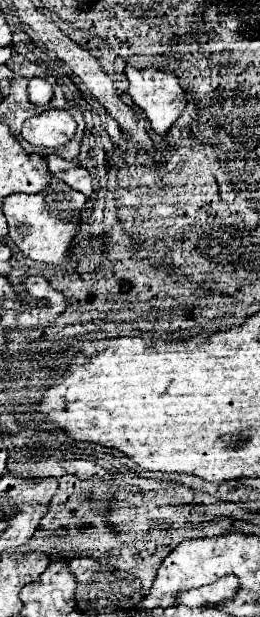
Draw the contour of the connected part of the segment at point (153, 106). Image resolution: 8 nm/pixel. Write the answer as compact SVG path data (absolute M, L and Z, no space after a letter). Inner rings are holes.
M127 64L125 74L127 74L127 80L129 80L129 96L145 112L147 120L151 122L151 128L157 134L163 136L171 128L171 124L177 120L177 116L181 114L181 110L187 104L185 92L179 86L179 78L173 72L159 70L155 66L151 66L151 68L135 68L131 64Z

